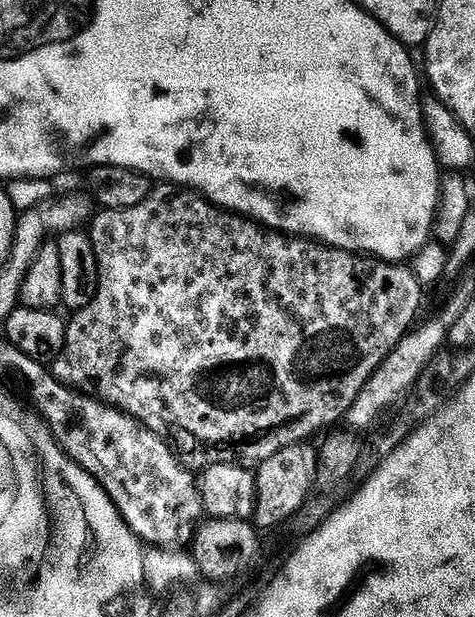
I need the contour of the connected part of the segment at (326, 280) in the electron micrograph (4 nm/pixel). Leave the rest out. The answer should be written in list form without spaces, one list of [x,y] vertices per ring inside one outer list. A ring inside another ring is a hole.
[[[162,184],[154,188],[150,195],[135,207],[124,208],[123,210],[103,209],[101,212],[95,213],[89,223],[88,233],[92,248],[96,252],[98,291],[94,297],[94,302],[88,304],[88,308],[77,311],[71,317],[74,319],[69,319],[66,322],[64,348],[57,360],[52,363],[54,377],[68,384],[70,381],[76,384],[85,384],[86,387],[92,388],[95,393],[93,395],[105,405],[112,406],[114,409],[130,415],[143,426],[147,422],[154,422],[154,426],[158,426],[158,418],[162,418],[162,422],[174,422],[174,426],[178,426],[178,430],[198,430],[198,434],[202,434],[202,444],[226,442],[229,438],[246,440],[251,437],[250,428],[252,426],[236,426],[236,424],[248,422],[248,418],[236,418],[236,414],[230,414],[230,418],[222,418],[222,412],[204,412],[204,404],[198,404],[198,398],[184,394],[188,391],[188,386],[192,384],[192,374],[204,370],[207,366],[214,366],[218,362],[238,360],[238,358],[242,360],[242,358],[250,358],[252,354],[256,354],[254,352],[256,348],[252,348],[252,352],[250,352],[250,348],[246,350],[246,346],[250,342],[240,342],[244,346],[238,348],[236,338],[240,338],[240,336],[248,338],[248,334],[242,334],[242,330],[246,330],[246,332],[260,330],[260,358],[270,362],[272,368],[270,380],[274,380],[274,384],[284,384],[284,388],[294,384],[294,374],[290,374],[290,362],[294,362],[294,358],[298,358],[298,374],[306,374],[306,370],[314,370],[314,374],[322,374],[322,370],[338,370],[338,374],[346,374],[346,382],[350,382],[350,378],[370,378],[376,372],[381,362],[412,330],[415,325],[413,323],[414,317],[417,316],[418,309],[422,306],[424,286],[423,283],[419,282],[418,277],[414,275],[414,271],[409,265],[384,262],[373,256],[363,256],[353,250],[337,250],[334,246],[328,246],[324,242],[311,240],[305,236],[287,236],[277,230],[267,228],[261,221],[251,220],[249,217],[232,210],[223,210],[222,207],[209,202],[201,194],[173,184]],[[182,306],[198,306],[194,310],[206,310],[206,312],[216,310],[216,314],[218,314],[216,330],[218,332],[216,332],[214,340],[210,340],[212,344],[208,344],[208,338],[204,340],[204,336],[200,336],[202,340],[198,340],[198,344],[194,348],[188,348],[188,350],[184,348],[184,344],[186,344],[186,340],[184,340],[186,318],[182,322],[182,312],[186,316],[190,316],[194,310],[192,308],[182,310]],[[202,414],[210,414],[210,426],[206,426],[206,430],[202,430],[202,422],[198,422],[198,418],[202,418]]]

